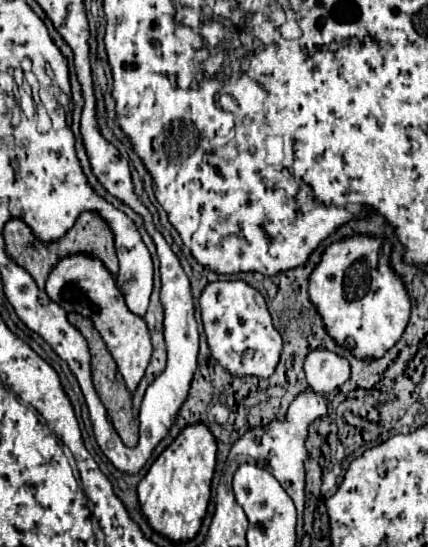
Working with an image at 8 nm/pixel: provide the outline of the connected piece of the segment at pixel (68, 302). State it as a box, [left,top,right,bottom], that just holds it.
[46,253,152,391]

